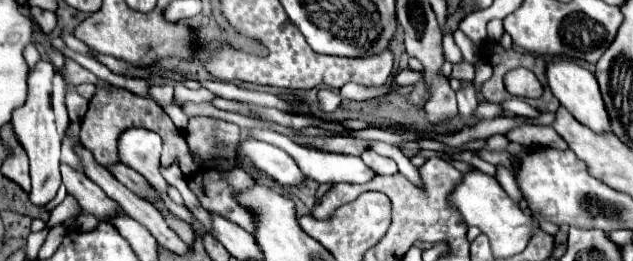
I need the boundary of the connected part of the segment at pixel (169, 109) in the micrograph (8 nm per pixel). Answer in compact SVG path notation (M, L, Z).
M159 102L157 104L168 114L178 129L182 129L182 131L186 129L188 118L177 105L167 105Z

